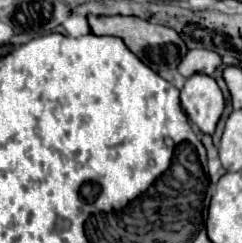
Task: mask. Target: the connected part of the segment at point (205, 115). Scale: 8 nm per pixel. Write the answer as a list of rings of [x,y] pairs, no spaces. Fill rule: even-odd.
[[[196,73],[186,79],[180,105],[200,133],[212,135],[224,111],[224,95],[212,77]]]

